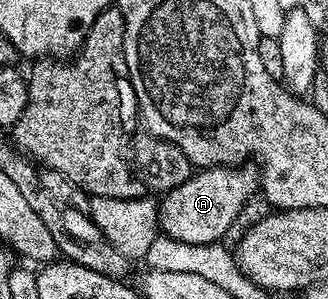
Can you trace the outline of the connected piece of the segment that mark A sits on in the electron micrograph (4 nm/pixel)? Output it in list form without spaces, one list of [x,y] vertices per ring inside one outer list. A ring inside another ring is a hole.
[[[226,165],[198,170],[187,181],[183,181],[183,185],[164,192],[158,213],[160,234],[190,245],[224,240],[224,235],[232,229],[233,222],[240,217],[245,202],[253,194],[258,194],[258,191],[259,171],[256,166]]]

